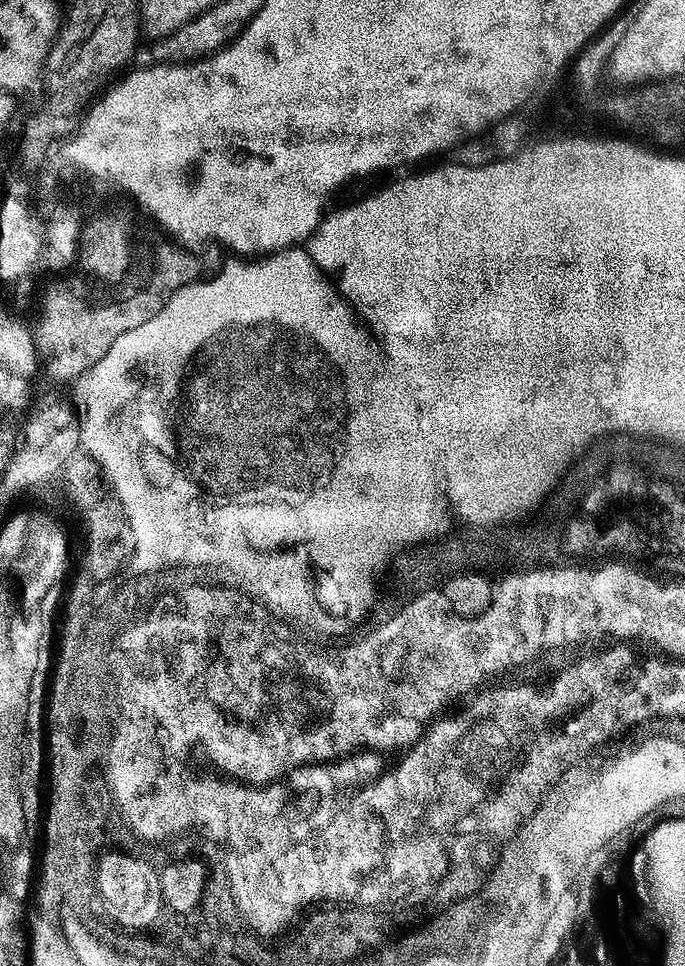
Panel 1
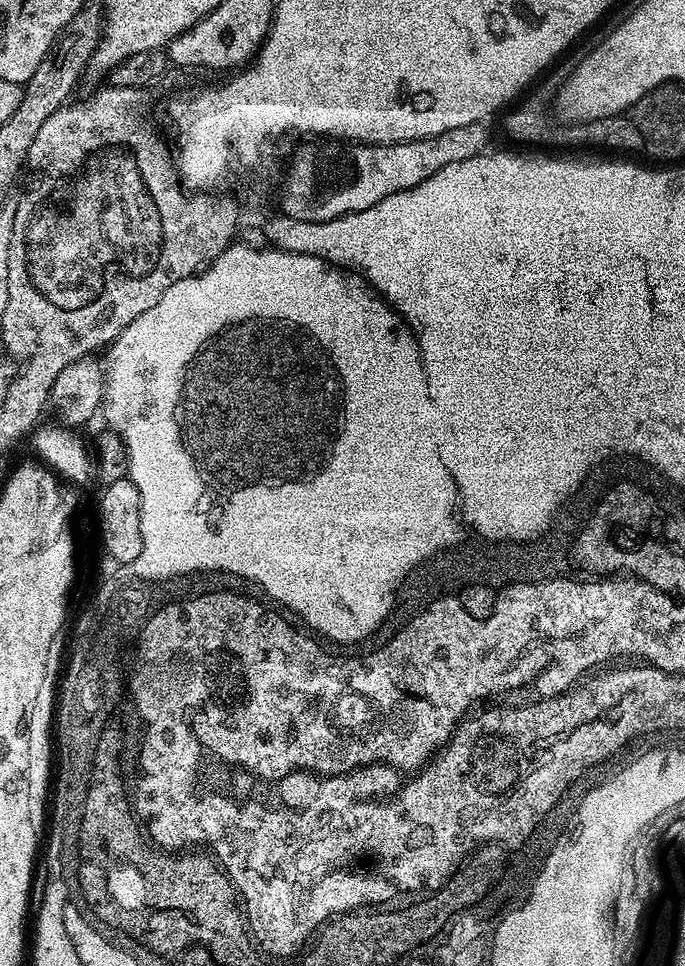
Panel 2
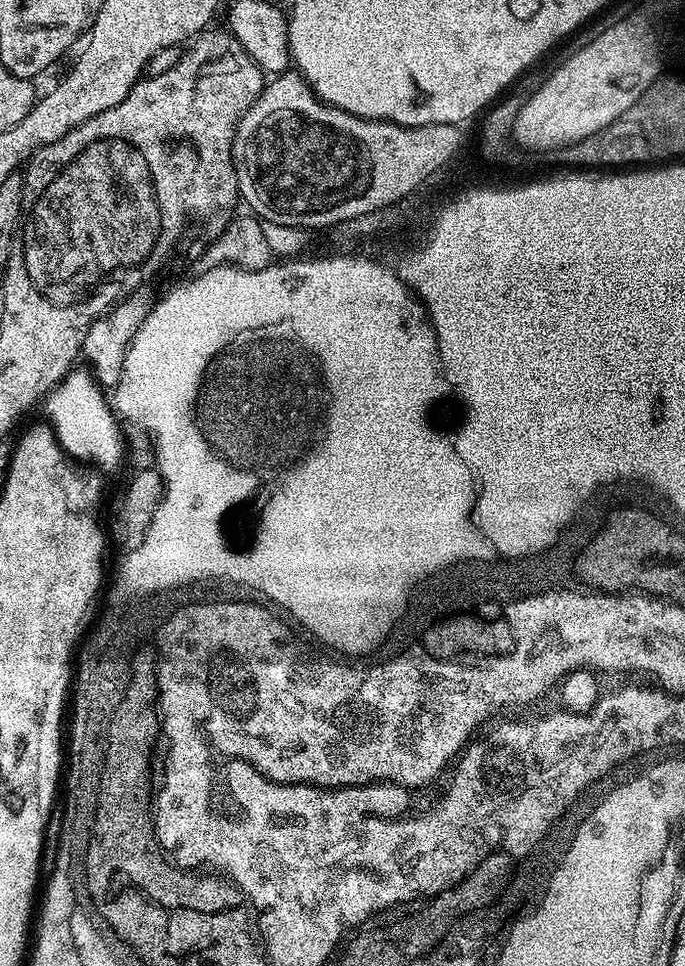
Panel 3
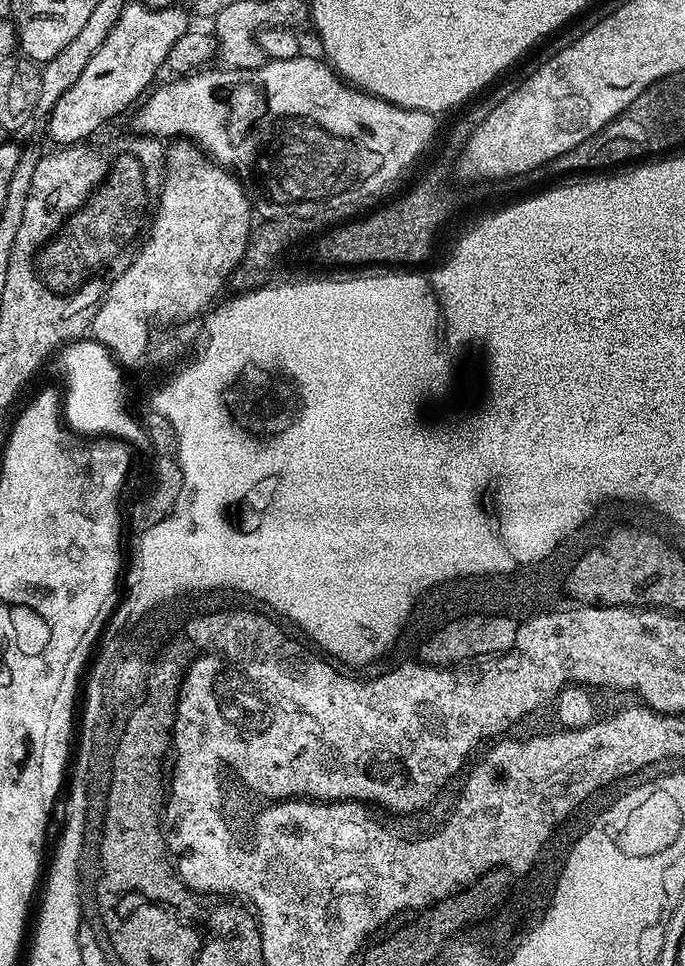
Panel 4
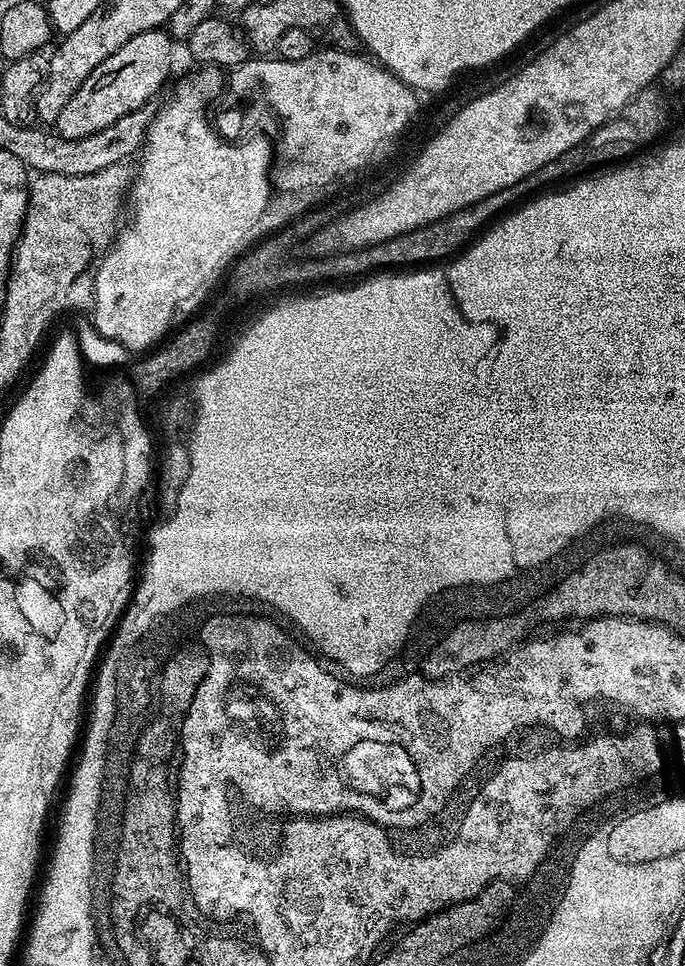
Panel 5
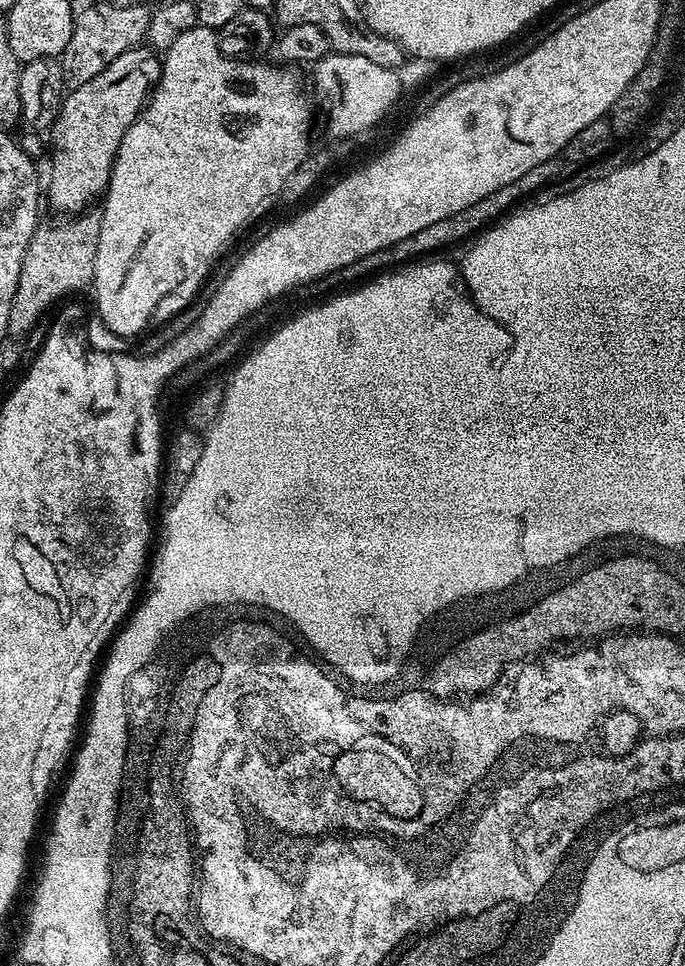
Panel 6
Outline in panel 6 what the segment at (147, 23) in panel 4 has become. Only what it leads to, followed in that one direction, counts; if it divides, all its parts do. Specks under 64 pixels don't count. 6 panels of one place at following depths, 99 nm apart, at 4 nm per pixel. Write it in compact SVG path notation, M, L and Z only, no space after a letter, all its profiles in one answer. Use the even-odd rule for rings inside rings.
M147 46L132 47L127 52L118 55L118 58L114 58L112 62L96 78L90 82L86 82L78 88L71 89L64 97L64 102L60 106L60 114L56 117L56 123L52 125L50 129L50 135L52 135L52 144L50 140L50 148L53 148L52 152L52 169L48 172L48 200L52 203L52 208L56 212L76 212L72 214L80 214L85 211L84 208L91 200L99 201L103 197L104 193L108 190L108 183L112 177L112 164L116 160L116 152L120 149L120 143L126 130L131 127L133 122L137 119L140 113L143 111L143 107L146 101L149 99L150 93L160 78L160 66L162 60L159 55L153 49Z

